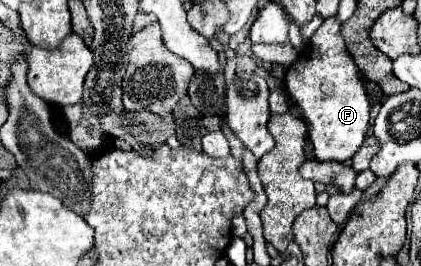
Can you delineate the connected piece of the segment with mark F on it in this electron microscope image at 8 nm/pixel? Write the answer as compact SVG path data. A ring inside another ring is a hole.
M338 16L326 18L310 42L300 50L298 60L286 71L286 90L294 104L298 104L302 110L308 124L308 136L314 144L316 160L320 162L350 160L362 146L370 126L368 94L340 28L342 22Z

